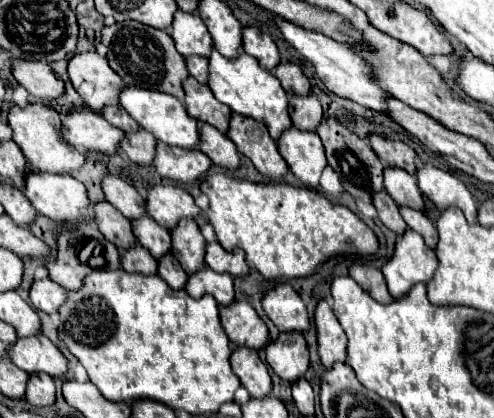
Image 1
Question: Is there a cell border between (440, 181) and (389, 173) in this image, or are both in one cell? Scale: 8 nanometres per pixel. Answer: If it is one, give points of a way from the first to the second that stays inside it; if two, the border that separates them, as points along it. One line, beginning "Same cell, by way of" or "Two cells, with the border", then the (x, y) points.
Two cells, with the border (417, 177), (418, 186), (420, 187), (420, 190), (422, 191), (422, 194), (424, 195), (426, 200)

